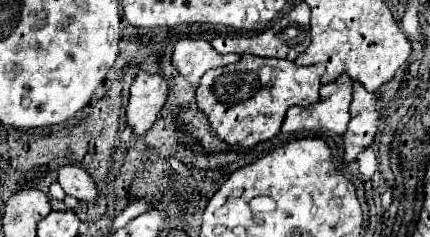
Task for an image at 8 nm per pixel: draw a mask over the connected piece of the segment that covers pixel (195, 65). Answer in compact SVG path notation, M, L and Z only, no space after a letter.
M180 39L176 43L174 55L172 55L174 67L192 85L198 85L198 81L202 79L202 75L208 69L230 65L230 63L236 63L240 59L242 59L240 55L216 53L214 47L204 39Z

